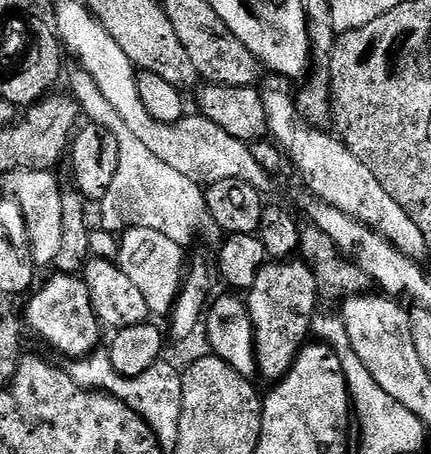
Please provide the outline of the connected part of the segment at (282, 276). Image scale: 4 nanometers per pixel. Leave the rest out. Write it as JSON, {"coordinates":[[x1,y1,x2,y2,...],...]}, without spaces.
{"coordinates":[[299,259,273,260,265,264,264,270,254,279,254,287,247,290,246,304,248,314,252,320,252,336,256,343,256,364,259,376,269,377,269,382,275,383,285,377,296,362,296,356,304,348,308,337,308,317,316,313,316,297,318,286,316,284,316,270,307,260]]}

